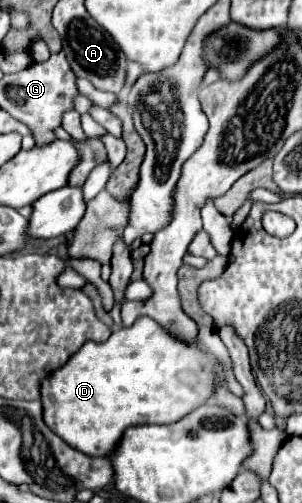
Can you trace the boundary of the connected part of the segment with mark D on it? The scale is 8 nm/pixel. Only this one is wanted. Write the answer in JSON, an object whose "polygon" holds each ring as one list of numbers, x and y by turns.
{"polygon":[[139,317,131,327,121,327,111,333,107,341,87,341,69,361,41,379,41,405,43,421,65,443,85,455,107,457,113,443,119,441,123,431,131,425,147,423,173,423,183,415,203,405,211,397,211,383,215,377,215,361,199,345,179,343,167,335,149,317]]}

